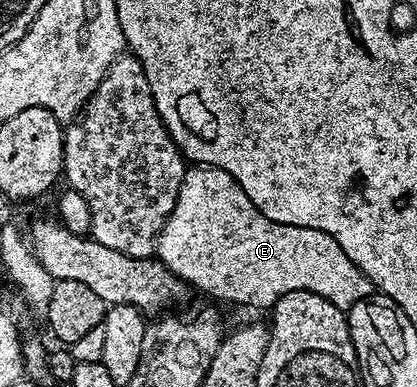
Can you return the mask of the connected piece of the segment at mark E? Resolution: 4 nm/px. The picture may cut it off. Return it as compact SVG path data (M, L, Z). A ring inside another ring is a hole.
M193 166L188 169L179 186L179 198L175 210L167 218L163 230L157 236L156 259L184 280L186 285L198 288L217 300L226 300L229 304L246 304L249 308L272 309L283 294L291 290L307 290L327 298L339 309L347 310L355 302L374 295L373 284L365 277L363 270L343 254L343 246L323 230L311 230L307 226L287 226L267 218L247 198L243 186L227 174L208 166Z

